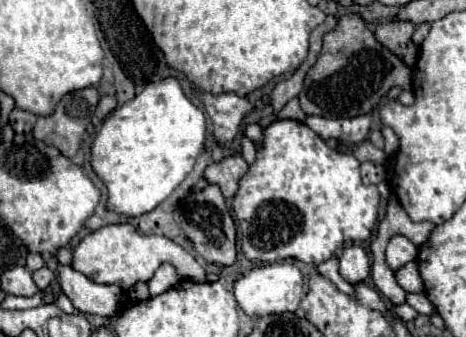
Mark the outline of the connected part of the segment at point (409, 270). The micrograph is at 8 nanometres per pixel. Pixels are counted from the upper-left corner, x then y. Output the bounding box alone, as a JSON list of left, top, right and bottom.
[397,261,425,293]

